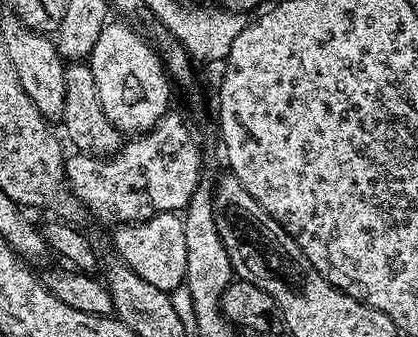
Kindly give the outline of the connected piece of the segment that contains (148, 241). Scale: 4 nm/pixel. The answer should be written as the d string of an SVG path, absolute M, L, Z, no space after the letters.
M176 213L158 214L143 222L118 226L113 243L116 255L129 268L157 289L172 293L184 284L187 267L187 241L184 220Z

